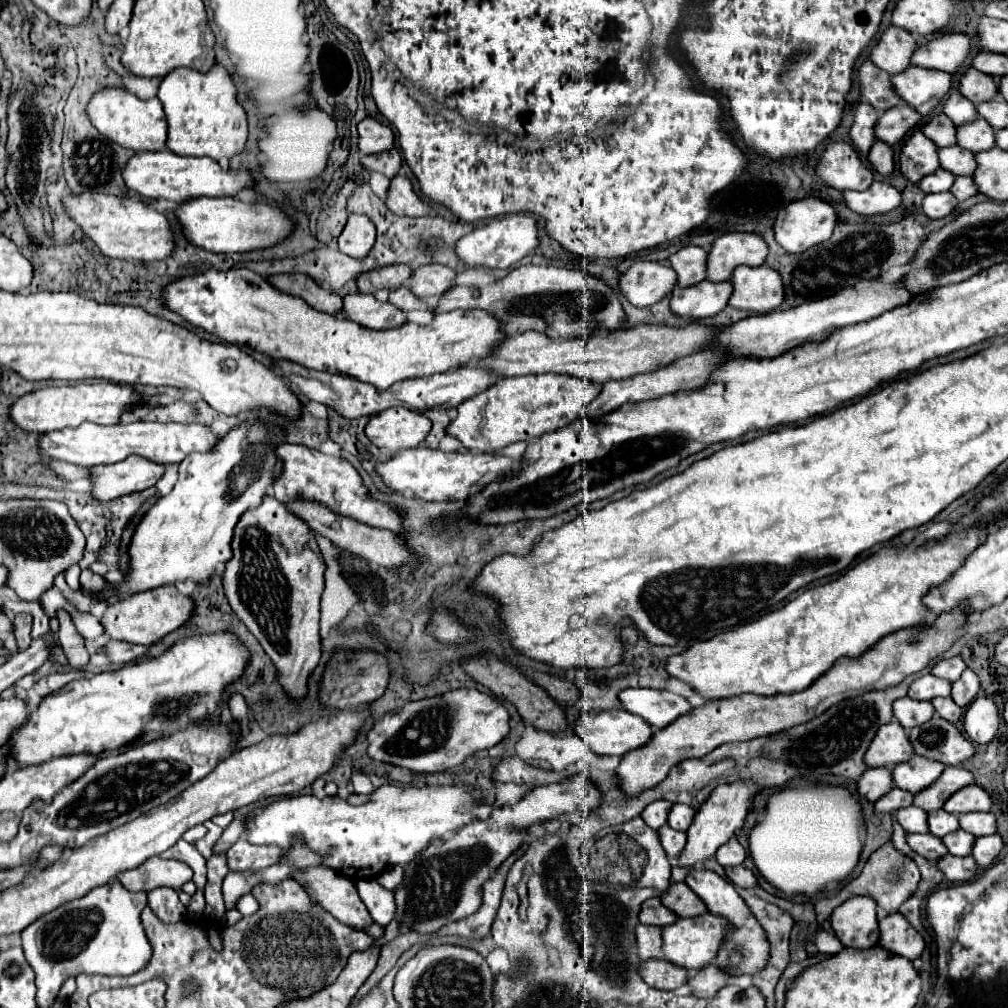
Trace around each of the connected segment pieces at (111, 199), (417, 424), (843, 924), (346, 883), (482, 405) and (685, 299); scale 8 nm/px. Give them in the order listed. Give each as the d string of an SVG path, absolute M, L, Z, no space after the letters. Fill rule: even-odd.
M71 193L63 199L65 215L81 227L81 231L103 251L107 257L133 259L133 261L157 261L165 259L173 251L173 235L169 221L163 213L147 207L141 201L107 193Z
M393 407L379 415L373 415L365 425L365 435L373 445L397 453L399 449L419 447L429 429L431 421L425 415Z
M865 897L847 899L831 915L831 927L845 947L869 949L879 941L875 901Z
M309 867L303 871L293 871L291 879L295 879L309 895L309 899L317 905L321 905L327 913L331 913L335 919L339 919L341 923L353 927L353 929L363 929L367 925L373 923L365 903L361 901L357 887L351 879L343 879L343 875L335 875L335 871L327 869L327 867Z
M525 375L497 379L483 393L457 405L457 419L445 427L445 433L459 439L465 449L495 453L515 441L533 441L543 433L557 431L581 415L581 411L599 395L599 385L565 375Z
M701 281L691 287L675 287L669 307L675 315L679 317L689 317L689 319L705 319L717 315L725 305L727 299L731 297L731 283L711 283L711 281Z

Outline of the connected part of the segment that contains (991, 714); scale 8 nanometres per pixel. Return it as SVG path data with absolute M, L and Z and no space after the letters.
M979 695L963 715L963 731L975 743L989 743L997 737L999 729L999 711L995 703L983 695Z

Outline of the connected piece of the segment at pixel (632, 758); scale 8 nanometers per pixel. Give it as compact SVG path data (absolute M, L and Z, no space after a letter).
M959 607L947 615L939 615L939 619L931 627L925 629L913 627L907 631L897 631L895 635L887 635L887 639L883 639L883 643L879 643L879 647L875 647L871 655L863 655L859 663L839 663L839 667L833 667L833 671L823 675L823 679L817 679L815 683L811 683L811 687L799 693L775 695L775 697L739 695L721 701L707 701L703 707L697 707L677 717L669 727L655 731L649 743L645 743L643 747L629 751L623 757L621 765L617 767L621 787L627 795L641 793L645 789L655 787L655 783L661 783L667 777L669 767L681 763L683 759L703 757L723 743L749 741L755 737L785 731L787 727L795 727L799 723L811 721L813 717L821 715L831 705L843 699L859 697L867 691L897 685L907 675L921 671L931 659L945 653L961 637L961 627L965 623L967 623L965 607Z

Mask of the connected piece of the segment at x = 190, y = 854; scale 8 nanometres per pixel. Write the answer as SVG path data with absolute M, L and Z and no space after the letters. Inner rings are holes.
M179 839L179 843L175 843L175 847L169 847L167 851L163 851L161 857L187 863L193 869L193 882L195 882L197 889L204 890L207 882L206 861L191 843Z

